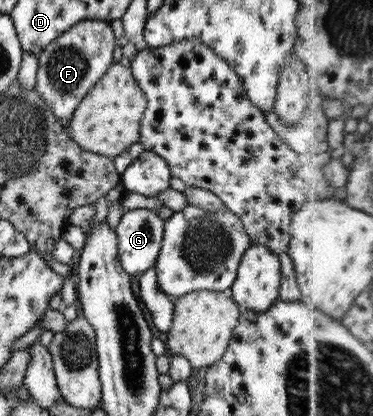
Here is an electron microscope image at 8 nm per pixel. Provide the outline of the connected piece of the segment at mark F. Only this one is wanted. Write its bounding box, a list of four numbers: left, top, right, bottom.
[33,19,115,127]

